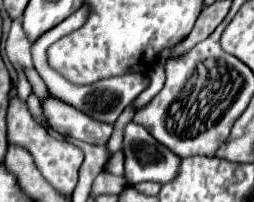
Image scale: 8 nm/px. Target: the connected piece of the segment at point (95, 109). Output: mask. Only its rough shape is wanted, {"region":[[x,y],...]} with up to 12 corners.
{"region":[[47,62],[33,66],[53,96],[115,122],[149,86],[145,74],[77,86]]}

